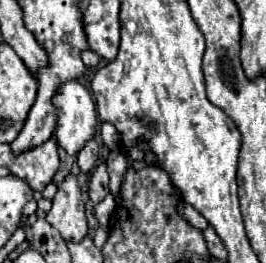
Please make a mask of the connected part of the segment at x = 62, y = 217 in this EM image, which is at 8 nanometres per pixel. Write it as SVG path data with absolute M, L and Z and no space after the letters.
M73 174L59 184L47 222L61 232L65 242L79 242L87 236L85 200Z

